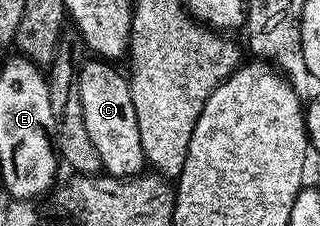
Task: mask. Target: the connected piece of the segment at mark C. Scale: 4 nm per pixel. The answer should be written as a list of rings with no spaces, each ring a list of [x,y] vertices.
[[[89,58],[77,70],[79,82],[79,102],[83,102],[83,118],[87,125],[87,135],[99,154],[102,169],[108,175],[118,178],[140,176],[146,171],[147,161],[143,154],[143,142],[139,139],[139,118],[135,118],[135,102],[131,98],[129,82],[110,61]]]

